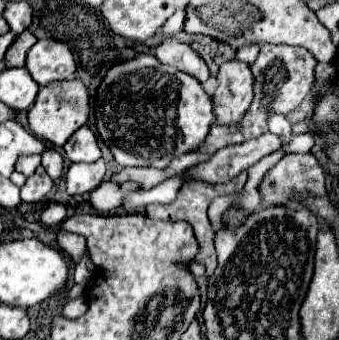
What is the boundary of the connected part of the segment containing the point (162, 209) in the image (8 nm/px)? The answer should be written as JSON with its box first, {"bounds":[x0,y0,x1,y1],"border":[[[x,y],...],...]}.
{"bounds":[147,172,247,278],"border":[[[241,172],[237,178],[233,178],[231,182],[227,184],[209,184],[209,182],[197,182],[197,180],[189,180],[181,186],[177,198],[173,204],[151,204],[147,206],[147,216],[149,218],[167,218],[167,220],[185,220],[193,226],[193,232],[195,232],[195,238],[199,242],[199,254],[195,256],[193,262],[199,262],[205,266],[205,274],[207,278],[215,272],[217,268],[217,258],[215,258],[215,244],[213,244],[213,238],[215,238],[215,232],[211,230],[211,224],[209,224],[209,218],[207,218],[207,208],[209,204],[217,198],[217,196],[223,196],[223,194],[231,194],[231,192],[239,192],[243,190],[247,182],[247,172]]]}

